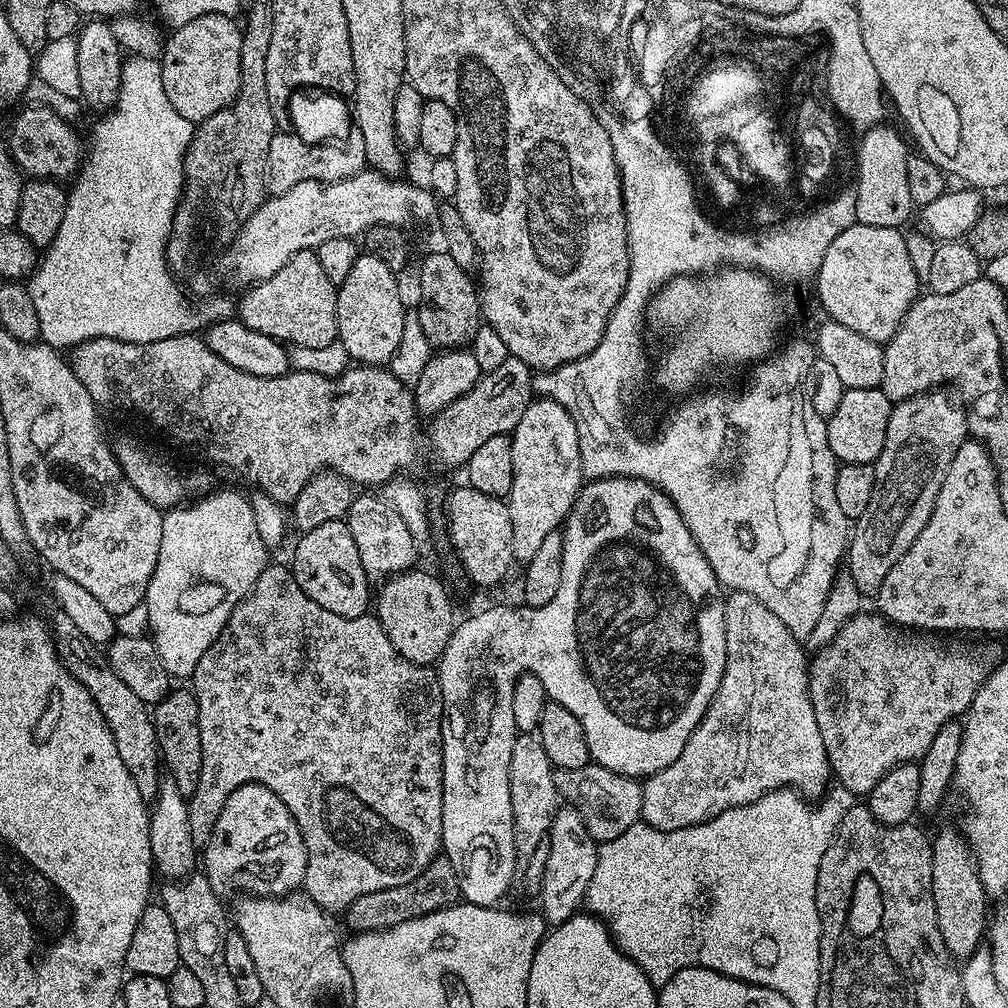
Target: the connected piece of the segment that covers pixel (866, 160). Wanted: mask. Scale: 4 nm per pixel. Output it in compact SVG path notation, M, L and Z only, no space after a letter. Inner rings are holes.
M884 127L870 128L860 159L854 163L854 170L856 170L854 193L857 198L856 223L903 229L908 215L914 212L906 179L906 162L910 149L904 145L903 138L894 129Z

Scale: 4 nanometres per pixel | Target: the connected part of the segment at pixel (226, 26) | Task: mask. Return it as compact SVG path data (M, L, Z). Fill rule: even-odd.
M206 14L202 18L194 18L194 22L186 22L186 26L175 29L171 35L164 41L164 55L159 57L162 86L166 86L166 98L170 98L170 106L174 106L174 110L178 110L182 118L198 126L203 120L209 120L214 114L218 114L218 110L226 110L236 101L240 89L244 34L241 25L233 17Z

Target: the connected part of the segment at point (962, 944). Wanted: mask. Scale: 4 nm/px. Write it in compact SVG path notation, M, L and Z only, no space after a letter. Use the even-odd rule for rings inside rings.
M944 828L940 837L932 840L932 889L934 890L934 906L938 914L938 930L942 930L942 938L954 958L967 958L972 956L976 949L981 947L986 929L990 924L988 916L988 903L990 897L984 891L984 883L980 873L976 870L976 859L972 856L972 847L959 831L952 828Z

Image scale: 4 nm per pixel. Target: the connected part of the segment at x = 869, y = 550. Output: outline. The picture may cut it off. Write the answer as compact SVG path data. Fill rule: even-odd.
M947 391L923 392L893 403L890 422L886 426L886 442L874 465L874 494L870 494L870 503L867 504L865 512L854 521L846 549L846 570L854 578L861 594L875 594L886 579L886 574L890 574L894 562L898 562L898 558L902 558L902 554L906 554L906 550L914 546L914 538L918 538L918 534L922 534L922 526L930 522L942 478L946 478L946 470L950 470L950 462L954 462L958 446L962 446L969 439L965 409L944 392Z

